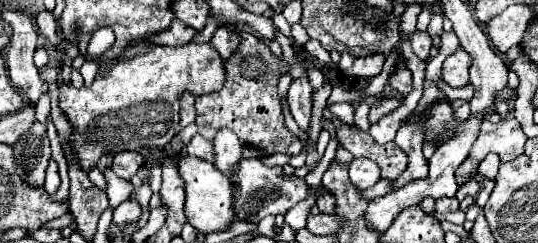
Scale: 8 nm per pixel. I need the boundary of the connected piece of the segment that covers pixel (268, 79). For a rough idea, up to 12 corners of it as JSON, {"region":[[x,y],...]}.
{"region":[[247,31],[219,91],[195,99],[199,135],[229,127],[265,153],[299,155],[277,81],[289,71]]}

